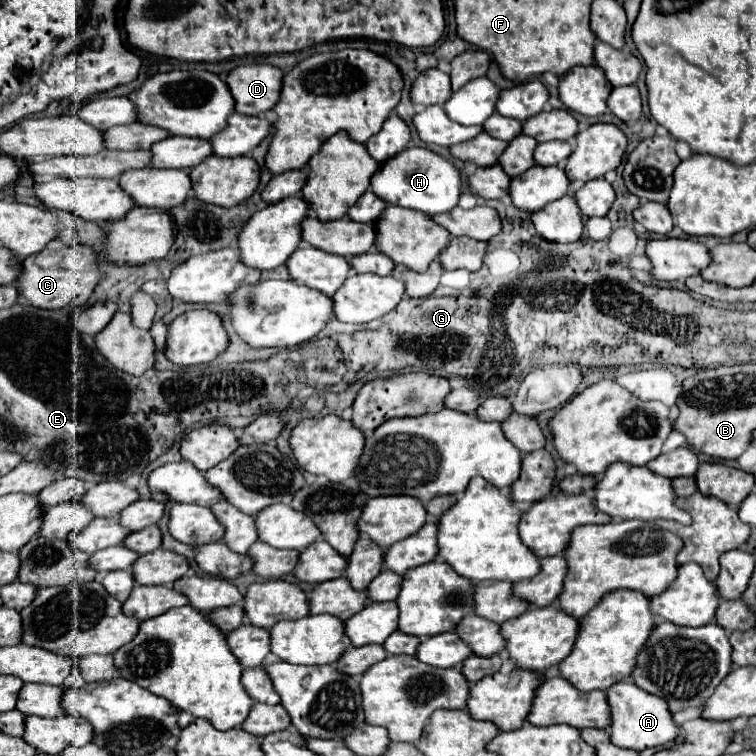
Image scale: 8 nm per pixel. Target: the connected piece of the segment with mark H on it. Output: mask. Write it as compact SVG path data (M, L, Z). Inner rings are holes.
M410 147L398 153L396 157L388 159L380 165L380 169L372 175L370 181L372 193L378 195L388 205L400 205L404 209L422 211L426 215L438 215L446 213L452 207L456 207L460 197L460 171L440 155L432 153L426 147Z

